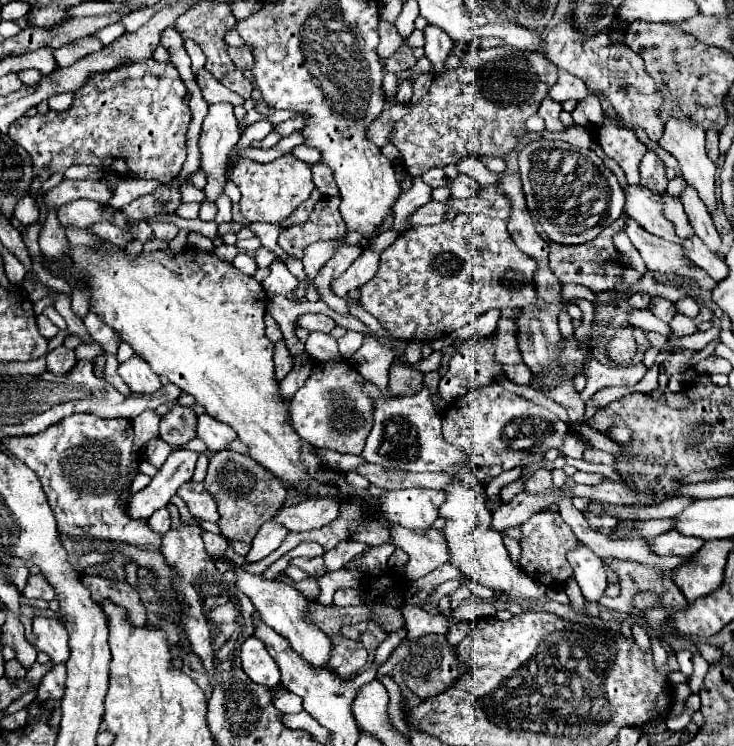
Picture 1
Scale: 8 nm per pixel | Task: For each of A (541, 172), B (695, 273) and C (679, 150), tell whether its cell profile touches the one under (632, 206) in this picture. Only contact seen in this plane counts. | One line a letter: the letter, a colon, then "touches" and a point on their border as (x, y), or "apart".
A: touches (625, 199)
B: touches (655, 235)
C: apart

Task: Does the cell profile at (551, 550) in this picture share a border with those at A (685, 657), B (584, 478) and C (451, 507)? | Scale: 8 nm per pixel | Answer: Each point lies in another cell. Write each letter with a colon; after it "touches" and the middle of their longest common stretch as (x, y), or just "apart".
A: apart
B: apart
C: touches (532, 577)

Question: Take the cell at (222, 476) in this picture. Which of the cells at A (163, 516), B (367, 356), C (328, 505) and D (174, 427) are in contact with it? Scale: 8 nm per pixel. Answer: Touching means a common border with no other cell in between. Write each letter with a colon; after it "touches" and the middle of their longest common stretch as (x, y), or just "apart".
A: apart
B: apart
C: touches (277, 511)
D: apart

